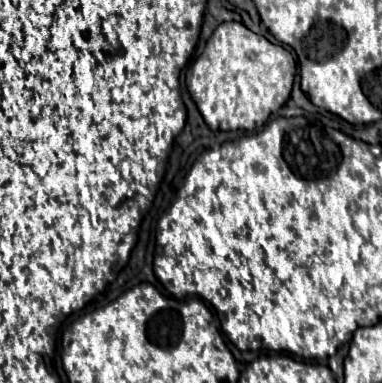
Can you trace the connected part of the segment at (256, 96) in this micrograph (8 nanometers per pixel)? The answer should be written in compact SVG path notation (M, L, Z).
M223 22L207 40L203 54L187 70L185 84L211 130L255 130L261 128L267 118L289 100L295 72L297 64L289 50L279 44L271 44L265 36L251 32L241 22Z

